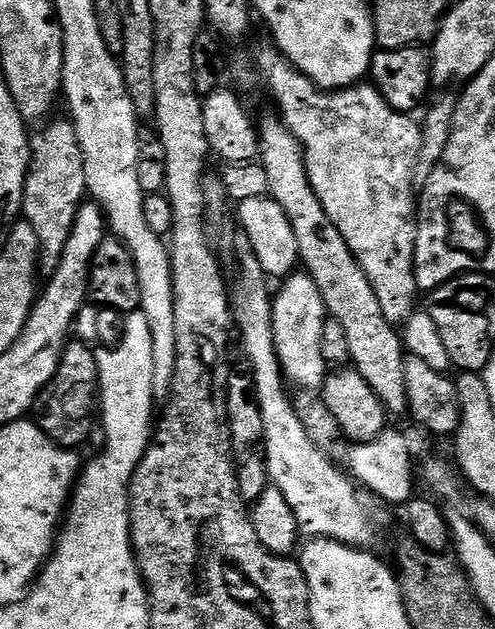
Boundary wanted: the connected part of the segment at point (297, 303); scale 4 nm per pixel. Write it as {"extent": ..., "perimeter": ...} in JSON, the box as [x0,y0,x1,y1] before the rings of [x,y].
{"extent":[270,272,328,391],"perimeter":[[[297,272],[283,283],[279,293],[273,294],[270,311],[272,331],[285,380],[291,386],[299,385],[302,389],[318,391],[328,376],[326,353],[322,350],[322,336],[326,333],[328,314],[320,287],[316,287],[309,273]]]}

